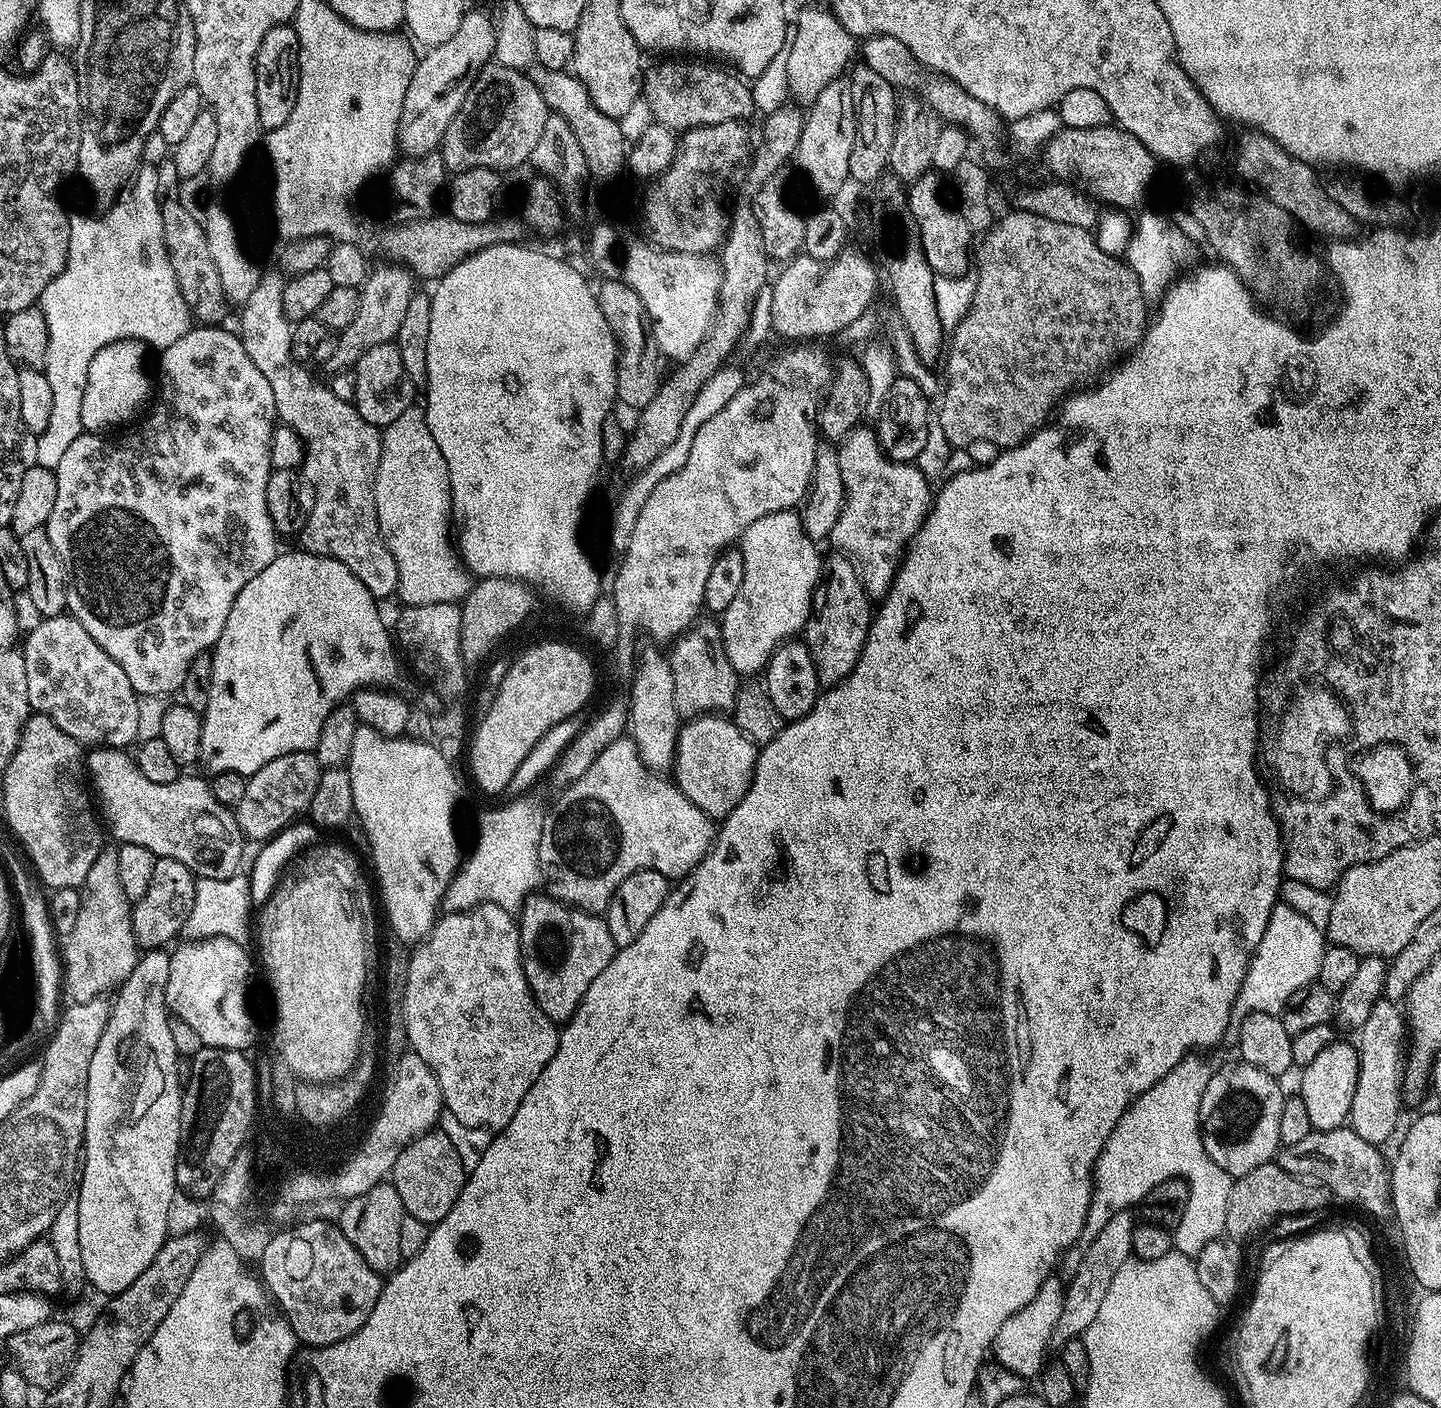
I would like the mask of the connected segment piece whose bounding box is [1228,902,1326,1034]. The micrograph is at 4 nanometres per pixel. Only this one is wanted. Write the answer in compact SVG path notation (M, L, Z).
M1278 902L1270 914L1270 922L1266 922L1266 934L1262 934L1262 942L1248 963L1242 990L1238 990L1238 998L1232 1007L1228 1032L1236 1034L1243 1020L1255 1012L1280 1016L1296 991L1319 981L1325 947L1326 936L1322 929L1293 906Z

